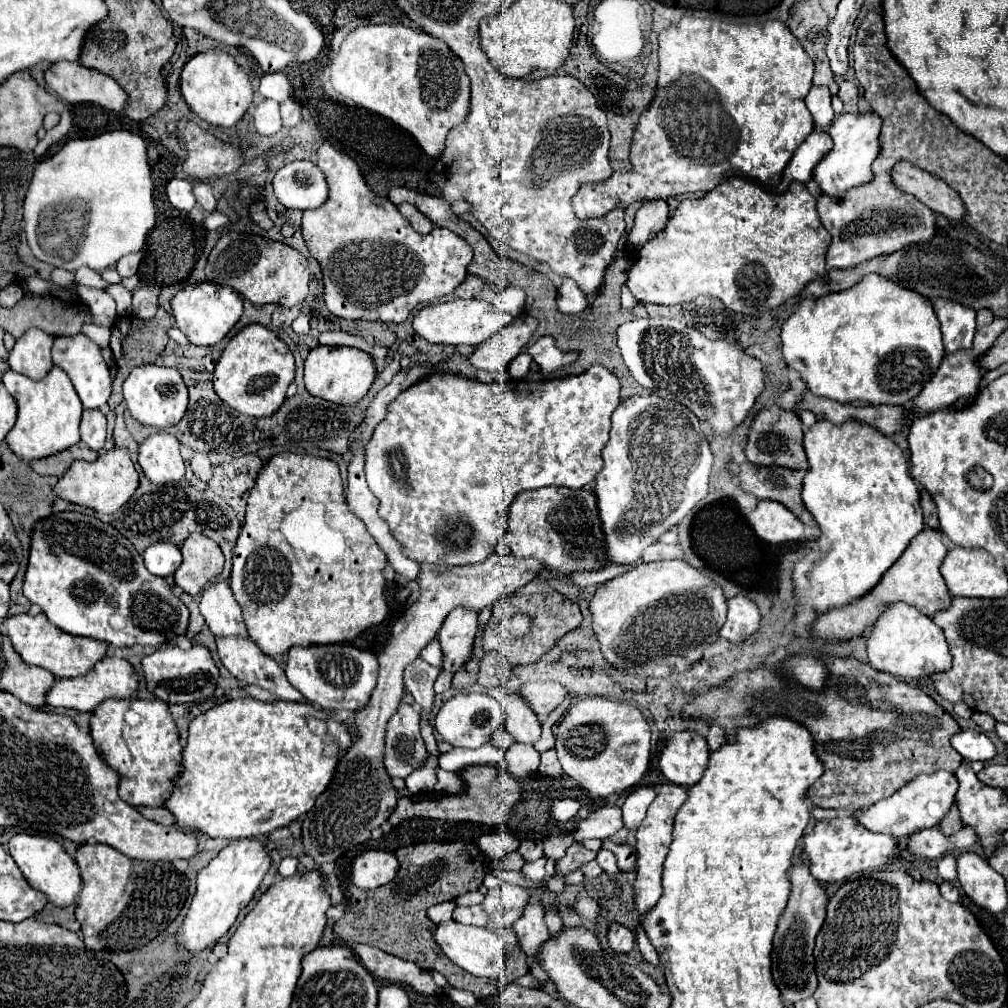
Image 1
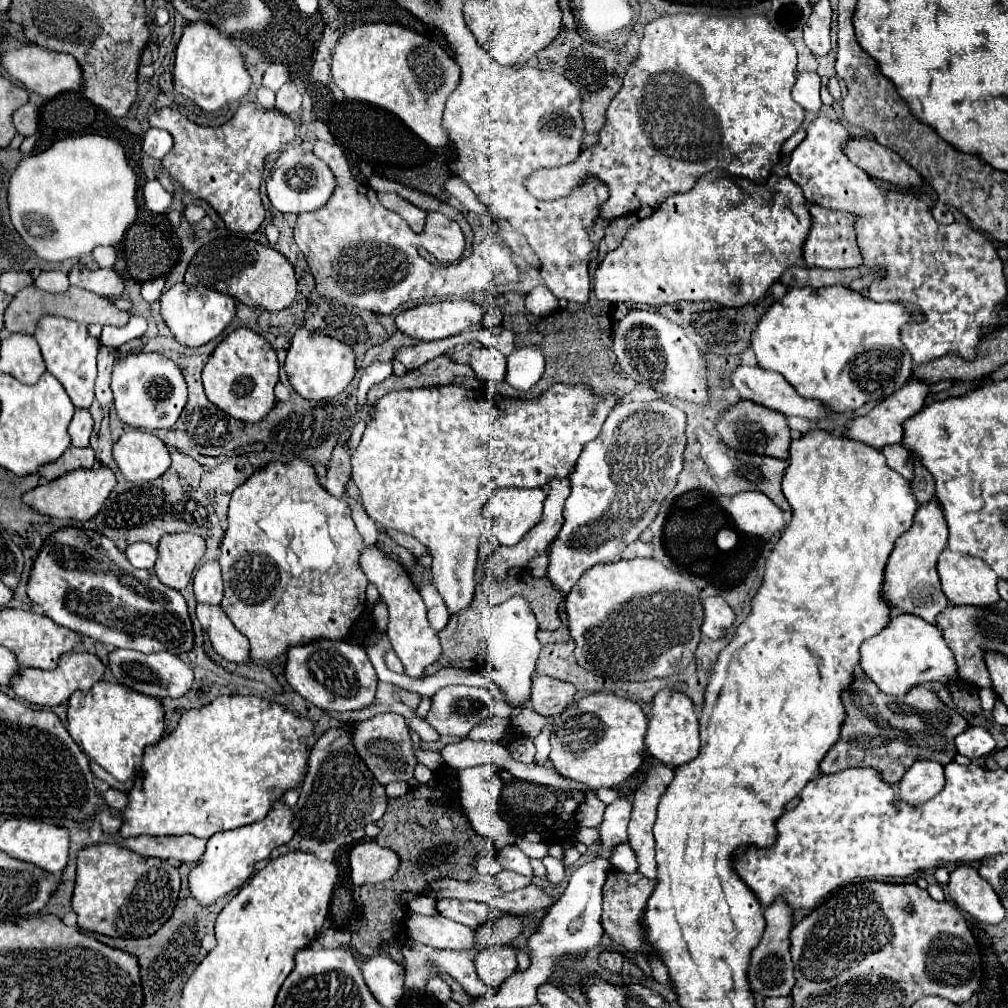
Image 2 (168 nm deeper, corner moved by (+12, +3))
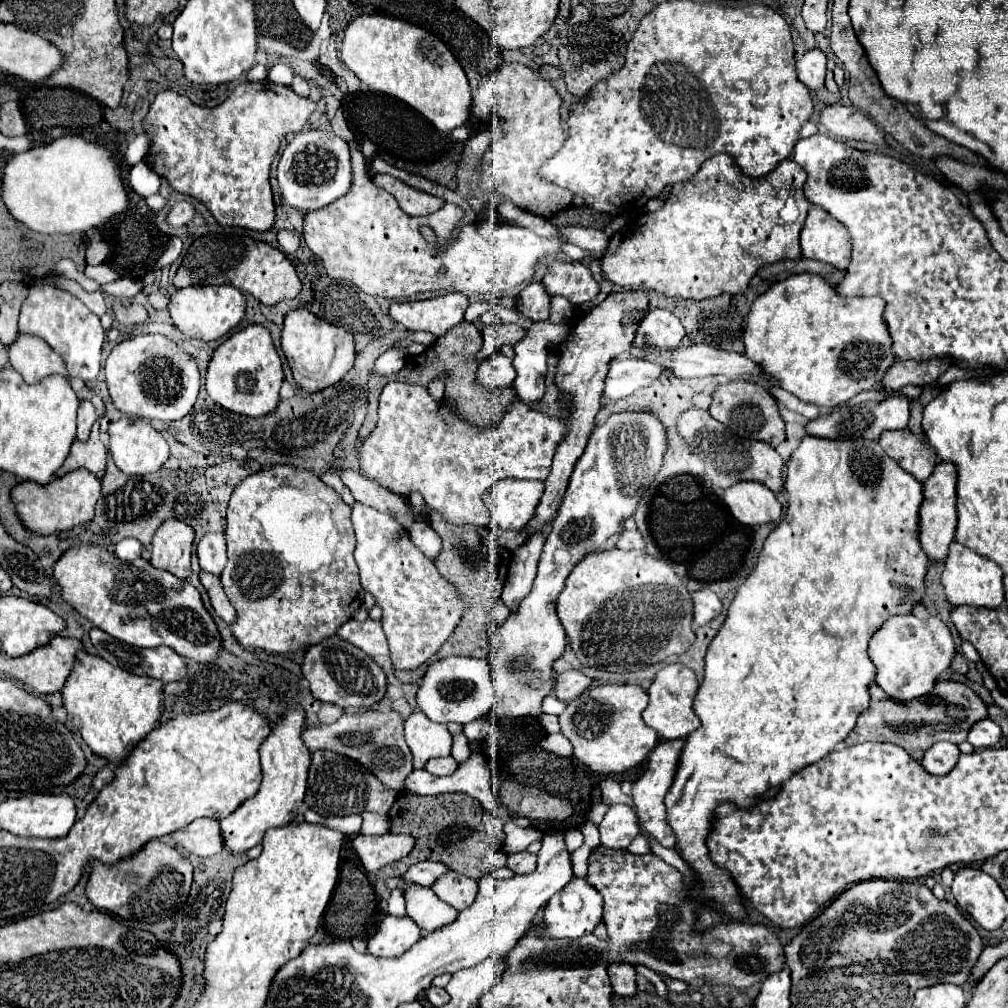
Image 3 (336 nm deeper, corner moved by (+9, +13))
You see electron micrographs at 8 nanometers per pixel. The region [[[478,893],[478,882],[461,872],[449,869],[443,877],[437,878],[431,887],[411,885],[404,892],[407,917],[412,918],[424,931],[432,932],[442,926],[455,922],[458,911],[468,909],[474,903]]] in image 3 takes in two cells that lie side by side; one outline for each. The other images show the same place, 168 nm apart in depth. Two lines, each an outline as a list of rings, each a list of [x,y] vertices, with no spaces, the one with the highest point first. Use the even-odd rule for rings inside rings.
[[[449,869],[443,877],[432,883],[431,888],[443,902],[456,908],[456,911],[462,911],[474,903],[478,893],[478,882],[461,872]]]
[[[411,885],[404,892],[407,917],[424,931],[432,932],[455,922],[458,911],[441,898],[431,887]]]

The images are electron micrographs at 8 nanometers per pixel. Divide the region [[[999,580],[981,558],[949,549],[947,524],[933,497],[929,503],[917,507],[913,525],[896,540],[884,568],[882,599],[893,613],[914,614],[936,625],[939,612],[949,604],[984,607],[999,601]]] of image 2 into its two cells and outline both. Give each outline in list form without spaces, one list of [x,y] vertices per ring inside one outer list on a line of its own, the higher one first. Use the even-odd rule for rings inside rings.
[[[933,497],[929,503],[917,507],[913,525],[896,540],[894,550],[884,568],[882,599],[893,613],[902,612],[921,617],[936,625],[936,617],[949,605],[940,584],[936,564],[941,552],[948,547],[948,529],[941,507]]]
[[[945,548],[936,564],[940,584],[950,605],[987,606],[1000,600],[998,583],[1000,578],[981,560],[969,554],[955,553]]]

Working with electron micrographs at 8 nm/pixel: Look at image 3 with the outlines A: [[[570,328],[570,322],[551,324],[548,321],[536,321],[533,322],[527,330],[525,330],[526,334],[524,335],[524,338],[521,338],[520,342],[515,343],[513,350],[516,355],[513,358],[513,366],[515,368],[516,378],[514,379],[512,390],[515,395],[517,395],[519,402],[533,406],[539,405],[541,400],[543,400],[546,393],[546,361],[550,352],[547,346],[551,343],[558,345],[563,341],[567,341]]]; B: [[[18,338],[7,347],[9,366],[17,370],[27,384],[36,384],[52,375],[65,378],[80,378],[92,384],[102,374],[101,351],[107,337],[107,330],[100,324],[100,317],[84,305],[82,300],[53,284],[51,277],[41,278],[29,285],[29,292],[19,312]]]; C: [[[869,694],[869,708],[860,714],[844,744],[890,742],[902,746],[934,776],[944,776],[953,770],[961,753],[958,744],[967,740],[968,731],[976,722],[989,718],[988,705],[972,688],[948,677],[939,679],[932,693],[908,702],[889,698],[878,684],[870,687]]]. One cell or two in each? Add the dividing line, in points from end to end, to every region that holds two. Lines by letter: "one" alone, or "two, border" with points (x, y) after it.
A: one
B: two, border (20, 333), (29, 333), (41, 337), (63, 360), (68, 377)
C: two, border (957, 745), (946, 740), (936, 741), (923, 754), (920, 761)

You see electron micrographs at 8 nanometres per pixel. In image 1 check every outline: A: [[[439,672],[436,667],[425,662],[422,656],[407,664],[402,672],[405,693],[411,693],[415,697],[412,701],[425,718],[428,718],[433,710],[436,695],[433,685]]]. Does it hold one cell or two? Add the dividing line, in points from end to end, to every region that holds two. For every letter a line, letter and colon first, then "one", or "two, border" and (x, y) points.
A: one

